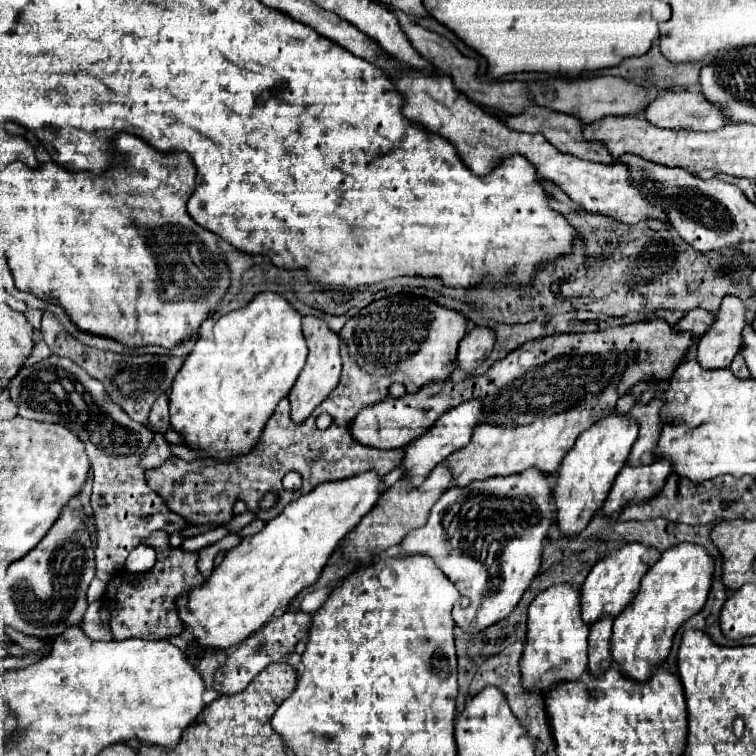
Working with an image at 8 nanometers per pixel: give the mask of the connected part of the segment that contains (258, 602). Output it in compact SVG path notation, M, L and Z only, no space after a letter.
M364 472L348 480L320 484L318 488L314 488L314 492L300 496L298 500L288 504L280 516L276 516L264 526L262 532L242 538L236 548L226 552L224 560L212 570L212 576L204 580L202 586L190 590L186 596L178 596L178 616L184 628L192 632L194 640L202 648L224 652L246 640L252 632L262 628L276 614L284 612L292 598L296 598L304 588L312 586L318 580L322 568L326 566L330 554L336 550L340 540L362 520L362 516L372 510L372 506L382 494L380 482L382 478L376 472Z

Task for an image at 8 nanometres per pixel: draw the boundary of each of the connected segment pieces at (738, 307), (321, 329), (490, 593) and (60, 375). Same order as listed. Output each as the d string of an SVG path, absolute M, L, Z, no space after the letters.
M726 296L720 304L712 328L698 342L698 362L706 370L728 368L740 352L742 328L746 326L744 304L734 296Z
M306 316L302 318L302 332L308 344L308 360L306 366L302 368L294 388L290 390L290 418L296 424L302 424L312 412L314 408L326 400L326 396L336 388L338 380L340 380L340 370L342 370L342 360L340 360L340 338L338 334L330 332L326 328L326 324L322 324L322 320L314 318L314 316Z
M528 468L518 476L498 476L474 482L468 488L450 488L432 506L428 522L422 528L412 530L410 536L400 542L404 556L430 556L444 576L468 600L468 604L454 606L454 622L464 632L476 634L506 618L538 574L542 542L552 524L552 482L554 476L542 476L536 468Z
M50 356L30 368L22 368L10 384L10 398L18 406L18 416L38 422L54 422L72 430L86 446L94 470L92 508L98 528L96 576L108 582L124 568L128 554L152 532L182 532L186 520L170 512L164 500L146 486L144 470L138 468L140 448L148 448L154 434L130 420L130 416L110 400L102 382L90 378L68 358Z

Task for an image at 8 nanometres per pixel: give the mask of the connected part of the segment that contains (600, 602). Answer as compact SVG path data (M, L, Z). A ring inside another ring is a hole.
M624 544L618 552L610 552L606 558L602 558L586 576L586 582L580 590L580 614L586 624L594 624L604 616L618 616L636 596L640 588L640 580L646 574L646 564L642 562L642 556L650 548L644 544Z

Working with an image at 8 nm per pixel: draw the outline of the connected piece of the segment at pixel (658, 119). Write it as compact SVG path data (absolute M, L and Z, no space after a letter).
M668 90L658 96L648 108L644 108L644 118L656 128L668 130L716 130L730 120L710 104L700 92L688 90Z

